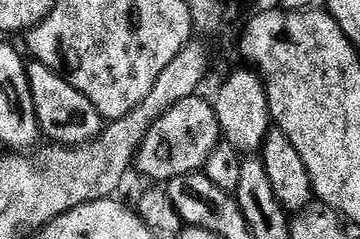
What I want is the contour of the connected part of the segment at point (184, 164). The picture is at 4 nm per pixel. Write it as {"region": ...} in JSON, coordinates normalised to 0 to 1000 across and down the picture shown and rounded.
{"region":[[[536,402],[483,435],[456,494],[444,494],[406,552],[394,619],[378,644],[375,707],[392,711],[433,770],[464,770],[478,745],[508,728],[539,728],[569,707],[575,678],[603,611],[617,594],[611,506],[600,481],[597,439],[558,402]]]}

